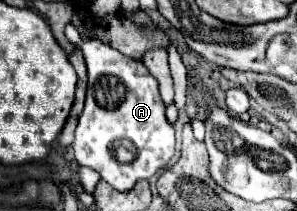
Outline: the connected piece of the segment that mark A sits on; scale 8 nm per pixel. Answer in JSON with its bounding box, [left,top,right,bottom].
[64,23,174,191]

